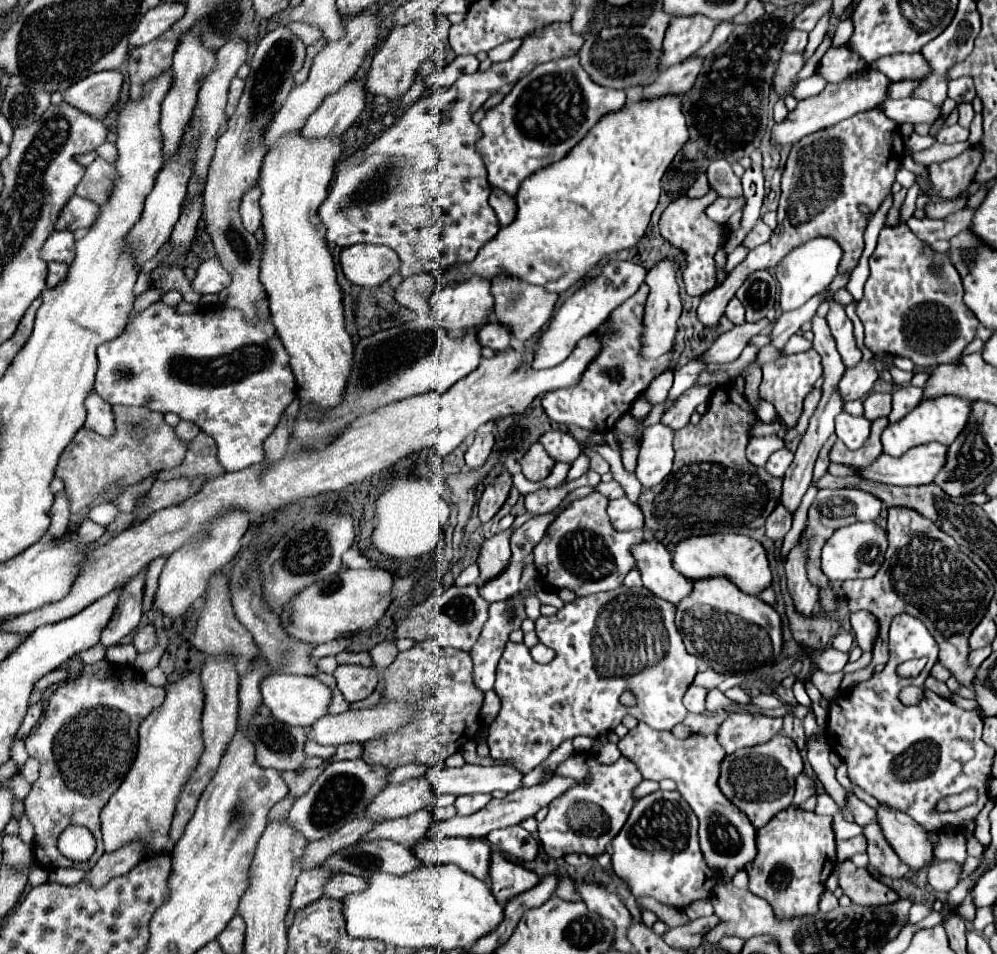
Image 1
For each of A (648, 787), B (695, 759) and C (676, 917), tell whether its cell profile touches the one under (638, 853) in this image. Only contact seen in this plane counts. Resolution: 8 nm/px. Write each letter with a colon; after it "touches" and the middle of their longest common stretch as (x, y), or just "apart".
A: touches (647, 794)
B: touches (698, 833)
C: touches (661, 902)

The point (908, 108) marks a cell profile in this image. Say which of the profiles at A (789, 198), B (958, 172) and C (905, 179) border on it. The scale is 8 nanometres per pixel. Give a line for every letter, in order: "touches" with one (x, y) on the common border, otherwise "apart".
A: touches (888, 116)
B: apart
C: apart

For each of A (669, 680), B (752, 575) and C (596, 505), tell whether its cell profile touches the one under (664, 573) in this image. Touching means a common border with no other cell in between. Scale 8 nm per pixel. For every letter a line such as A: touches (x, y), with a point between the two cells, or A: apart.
A: touches (658, 595)
B: touches (678, 570)
C: touches (631, 551)

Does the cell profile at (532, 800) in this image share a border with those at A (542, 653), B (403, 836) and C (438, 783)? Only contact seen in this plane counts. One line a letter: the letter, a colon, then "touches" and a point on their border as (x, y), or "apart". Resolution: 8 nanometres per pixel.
A: apart
B: touches (430, 828)
C: touches (514, 790)

